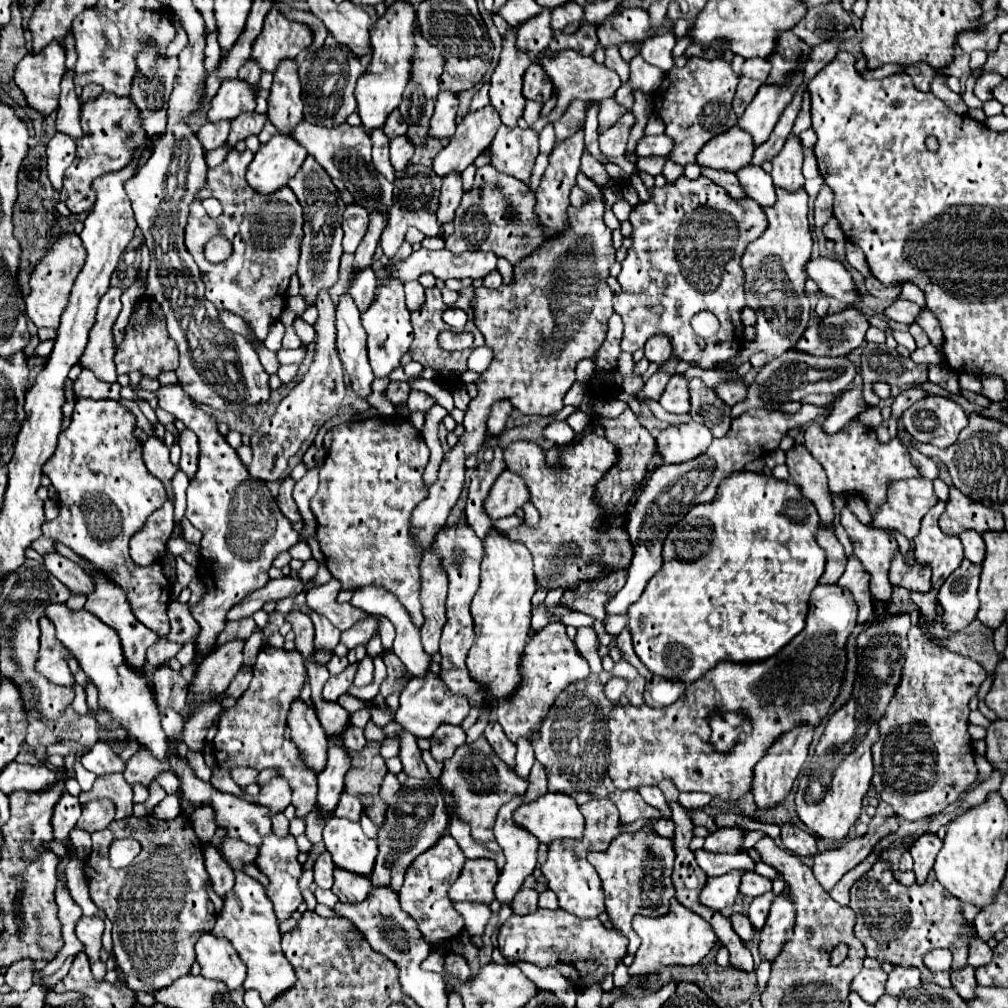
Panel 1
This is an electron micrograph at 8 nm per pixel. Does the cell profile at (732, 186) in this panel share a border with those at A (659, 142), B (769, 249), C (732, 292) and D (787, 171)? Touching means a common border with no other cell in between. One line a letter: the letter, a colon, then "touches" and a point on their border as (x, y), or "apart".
A: apart
B: apart
C: touches (722, 187)
D: apart

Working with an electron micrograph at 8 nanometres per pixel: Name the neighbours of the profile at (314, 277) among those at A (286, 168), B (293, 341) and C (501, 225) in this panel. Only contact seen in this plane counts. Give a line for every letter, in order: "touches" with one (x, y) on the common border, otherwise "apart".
A: touches (297, 171)
B: apart
C: apart

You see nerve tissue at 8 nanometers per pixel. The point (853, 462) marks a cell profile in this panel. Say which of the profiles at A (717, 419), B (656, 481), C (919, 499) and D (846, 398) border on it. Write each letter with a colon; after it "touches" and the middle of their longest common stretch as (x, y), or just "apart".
A: apart
B: touches (810, 422)
C: touches (891, 485)
D: touches (835, 431)

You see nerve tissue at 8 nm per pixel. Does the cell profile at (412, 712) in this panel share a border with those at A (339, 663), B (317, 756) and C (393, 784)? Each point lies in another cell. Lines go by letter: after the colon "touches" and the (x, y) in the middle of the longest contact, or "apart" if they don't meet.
A: apart
B: apart
C: apart

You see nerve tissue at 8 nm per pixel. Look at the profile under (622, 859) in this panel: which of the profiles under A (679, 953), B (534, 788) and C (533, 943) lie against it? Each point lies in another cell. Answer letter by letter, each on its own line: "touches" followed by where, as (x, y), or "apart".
A: touches (646, 916)
B: apart
C: touches (622, 935)

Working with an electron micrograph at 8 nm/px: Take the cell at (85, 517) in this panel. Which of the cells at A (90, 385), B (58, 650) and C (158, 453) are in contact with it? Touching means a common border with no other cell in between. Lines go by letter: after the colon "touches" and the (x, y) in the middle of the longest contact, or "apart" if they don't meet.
A: touches (99, 399)
B: apart
C: touches (150, 472)

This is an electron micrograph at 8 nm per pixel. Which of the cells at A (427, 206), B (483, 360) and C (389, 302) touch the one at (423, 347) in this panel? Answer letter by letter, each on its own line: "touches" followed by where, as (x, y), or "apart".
A: apart
B: touches (467, 359)
C: touches (412, 329)

